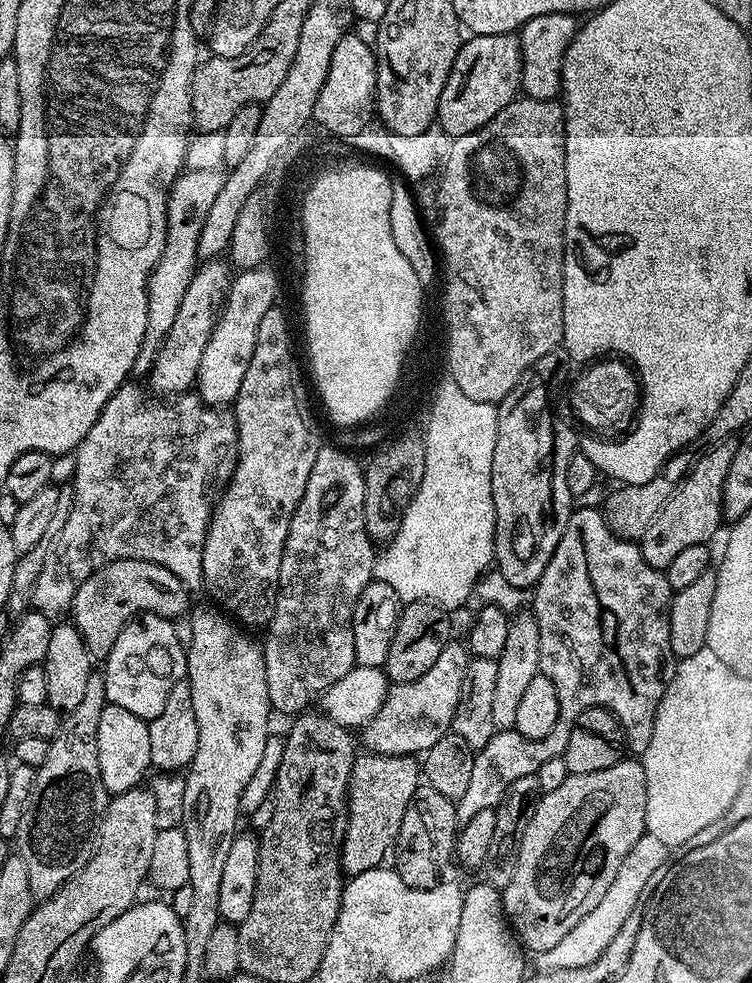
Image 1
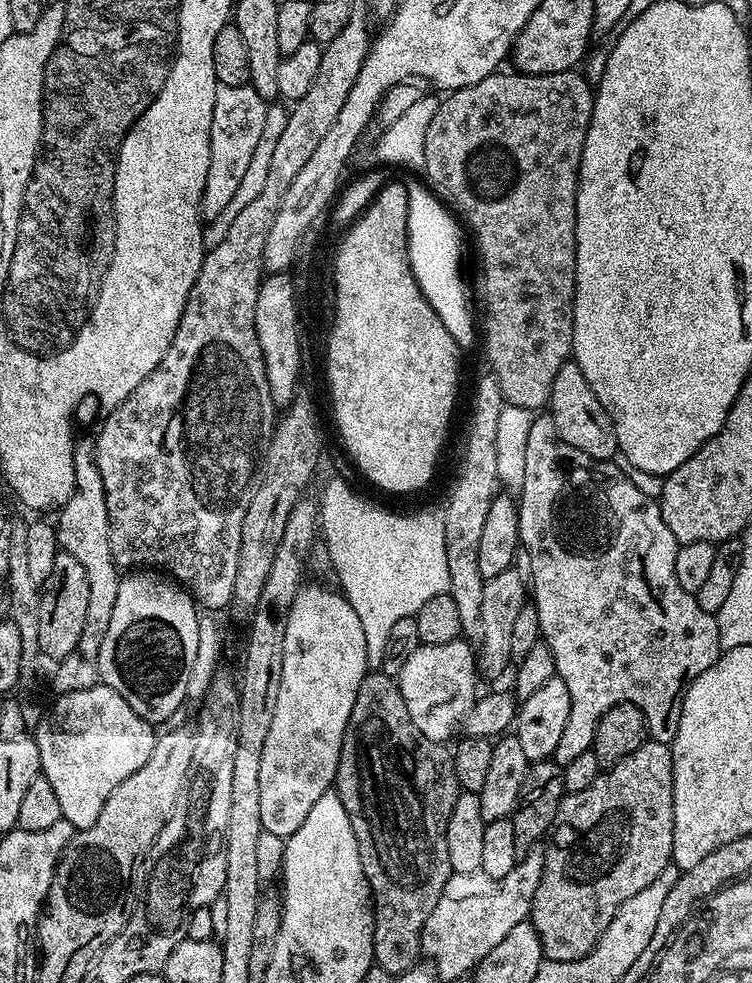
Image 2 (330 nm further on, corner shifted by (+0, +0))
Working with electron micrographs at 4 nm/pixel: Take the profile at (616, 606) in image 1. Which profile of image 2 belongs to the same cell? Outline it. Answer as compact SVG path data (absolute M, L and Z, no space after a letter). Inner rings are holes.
M536 414L532 417L530 426L530 438L526 438L526 478L522 478L522 486L518 493L518 507L520 510L520 542L522 552L528 555L528 568L532 571L530 576L530 600L538 610L538 622L542 642L554 654L554 666L556 675L566 682L566 690L570 690L572 709L570 718L566 721L566 731L558 741L558 750L554 757L557 764L563 766L569 764L574 758L590 751L594 742L594 730L598 730L598 722L606 710L610 710L616 704L633 704L642 710L642 714L648 723L649 737L666 745L671 745L672 739L678 734L678 722L682 714L682 701L686 685L702 670L710 670L716 659L720 657L721 647L718 638L718 622L715 615L702 606L698 606L693 593L682 590L678 586L678 577L674 574L674 554L678 547L674 534L670 534L670 526L662 522L659 503L655 499L642 494L627 474L616 466L615 463L606 460L595 460L582 450L574 450L558 434L551 415Z

